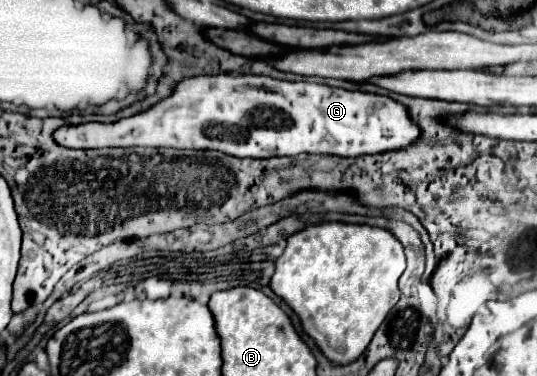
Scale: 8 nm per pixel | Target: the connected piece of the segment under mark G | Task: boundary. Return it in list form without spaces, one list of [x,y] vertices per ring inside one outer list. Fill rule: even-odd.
[[[201,75],[183,79],[171,97],[159,101],[149,111],[121,119],[117,123],[85,123],[65,125],[55,131],[55,139],[73,149],[99,147],[173,147],[173,149],[213,149],[233,157],[291,157],[299,153],[361,157],[411,147],[421,135],[419,125],[411,119],[405,105],[387,95],[345,91],[329,85],[307,81],[279,81],[261,75]]]

